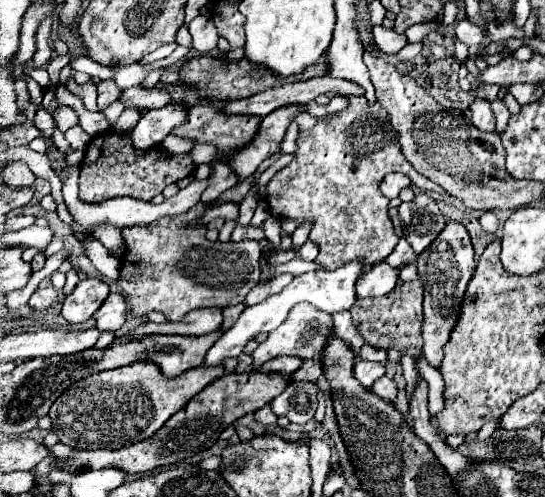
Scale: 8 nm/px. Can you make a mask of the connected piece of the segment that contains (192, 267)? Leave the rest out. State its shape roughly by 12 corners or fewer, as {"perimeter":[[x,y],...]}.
{"perimeter":[[206,207],[122,229],[134,317],[240,305],[260,243],[210,243]]}

